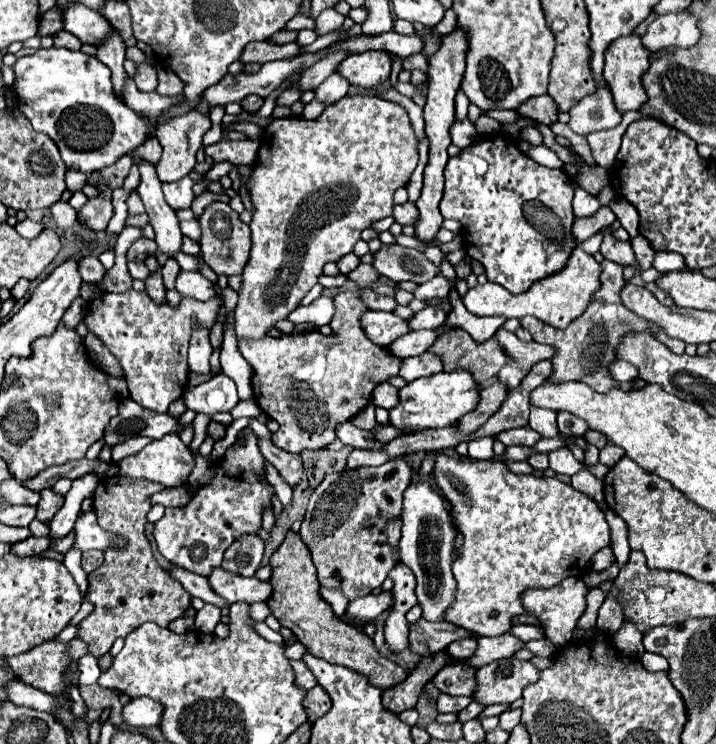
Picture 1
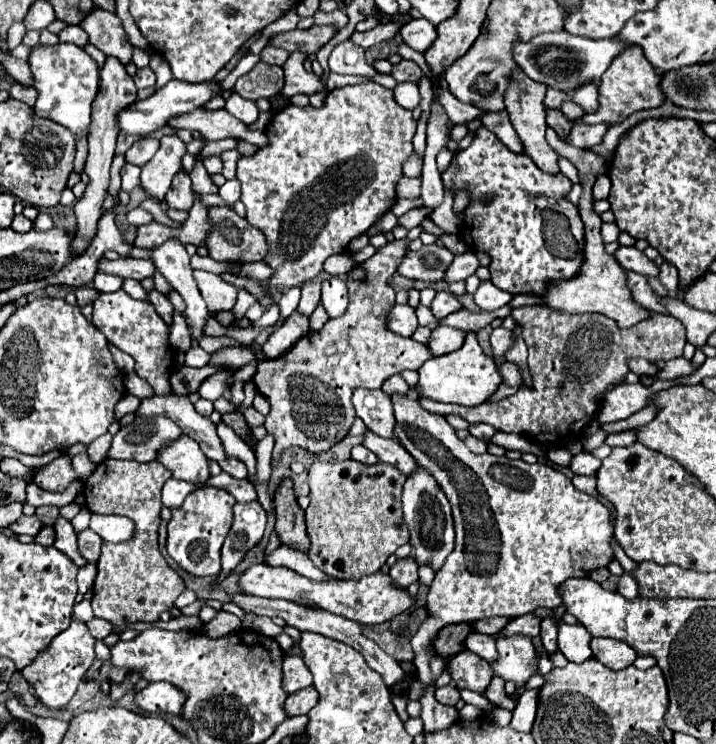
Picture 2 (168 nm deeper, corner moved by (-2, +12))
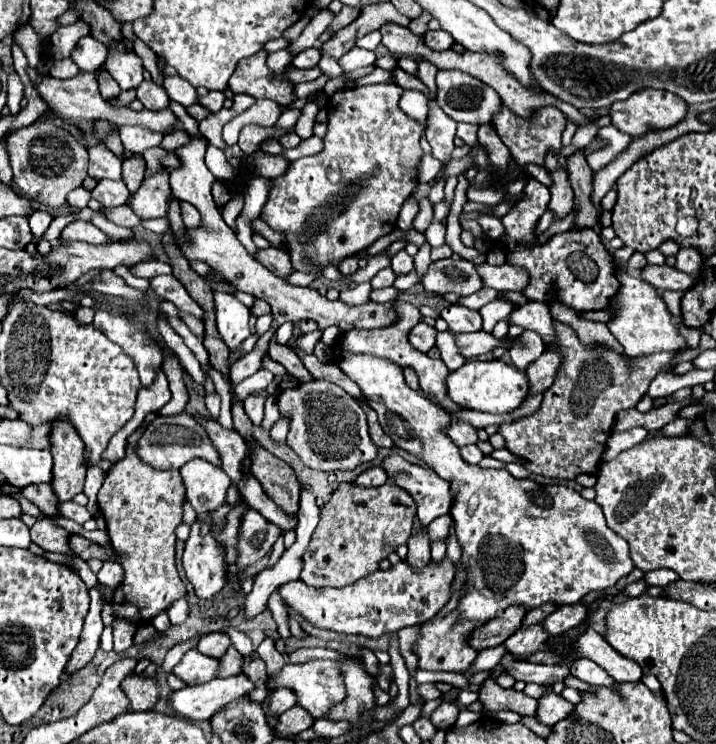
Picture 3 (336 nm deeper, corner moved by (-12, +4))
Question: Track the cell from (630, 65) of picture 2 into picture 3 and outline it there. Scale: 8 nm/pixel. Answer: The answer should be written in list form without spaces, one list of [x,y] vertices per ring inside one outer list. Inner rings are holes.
[[[648,88],[648,92],[636,92],[636,96],[612,104],[610,118],[616,128],[638,138],[646,132],[676,126],[686,116],[686,110],[688,106],[678,96]]]

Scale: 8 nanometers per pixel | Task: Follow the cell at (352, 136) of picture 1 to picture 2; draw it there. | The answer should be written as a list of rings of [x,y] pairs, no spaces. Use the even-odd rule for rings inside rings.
[[[368,82],[368,84],[356,84],[356,86],[344,86],[344,88],[336,88],[330,90],[326,96],[326,102],[322,108],[314,108],[314,106],[286,106],[284,110],[276,112],[272,116],[272,120],[266,126],[266,136],[268,136],[268,144],[264,148],[258,148],[256,154],[252,156],[240,156],[238,160],[238,172],[236,178],[242,184],[242,202],[246,206],[246,220],[258,228],[264,236],[266,236],[266,244],[268,244],[268,252],[264,262],[274,270],[274,274],[264,282],[264,290],[276,298],[278,294],[284,294],[288,288],[304,284],[312,278],[316,278],[322,272],[324,262],[332,256],[332,254],[342,254],[348,252],[348,242],[364,232],[368,232],[368,228],[376,222],[378,216],[382,216],[384,212],[388,212],[392,208],[392,204],[396,202],[396,184],[402,178],[402,164],[412,156],[414,148],[412,148],[412,138],[416,134],[416,120],[412,116],[412,110],[404,110],[396,100],[394,100],[394,90],[388,90],[376,82]]]

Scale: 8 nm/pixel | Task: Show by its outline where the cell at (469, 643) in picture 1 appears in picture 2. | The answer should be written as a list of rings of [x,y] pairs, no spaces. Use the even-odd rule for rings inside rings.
[[[470,632],[468,638],[466,638],[466,648],[474,654],[478,654],[480,658],[484,660],[494,660],[496,656],[496,648],[494,648],[496,640],[494,636],[486,636],[486,634],[480,634],[480,632]]]

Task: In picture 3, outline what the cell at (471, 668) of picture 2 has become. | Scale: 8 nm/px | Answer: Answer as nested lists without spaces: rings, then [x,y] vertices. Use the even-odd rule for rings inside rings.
[[[500,666],[494,668],[492,676],[482,684],[480,688],[480,700],[484,704],[484,712],[496,712],[496,710],[512,710],[520,716],[536,716],[538,702],[524,692],[516,690],[504,690],[496,684],[496,676],[500,674]]]

